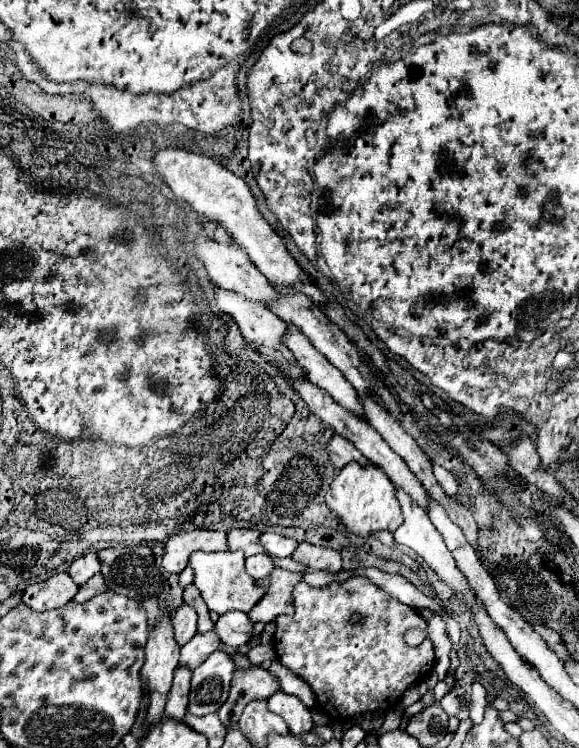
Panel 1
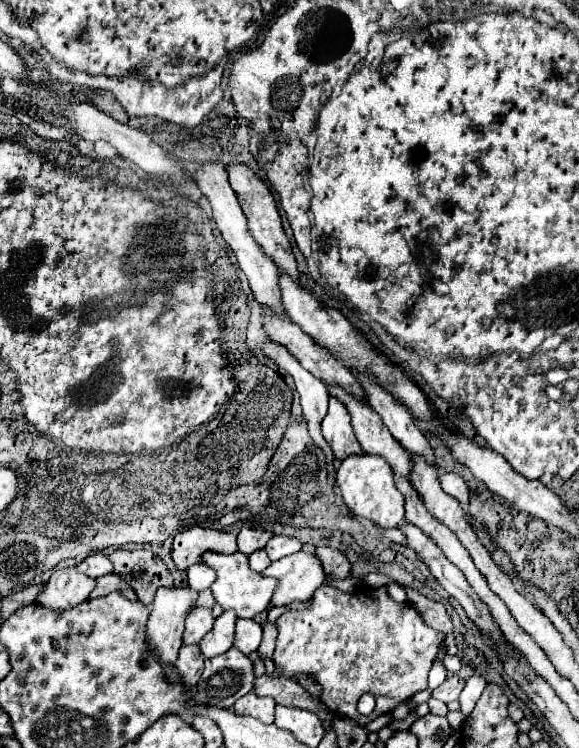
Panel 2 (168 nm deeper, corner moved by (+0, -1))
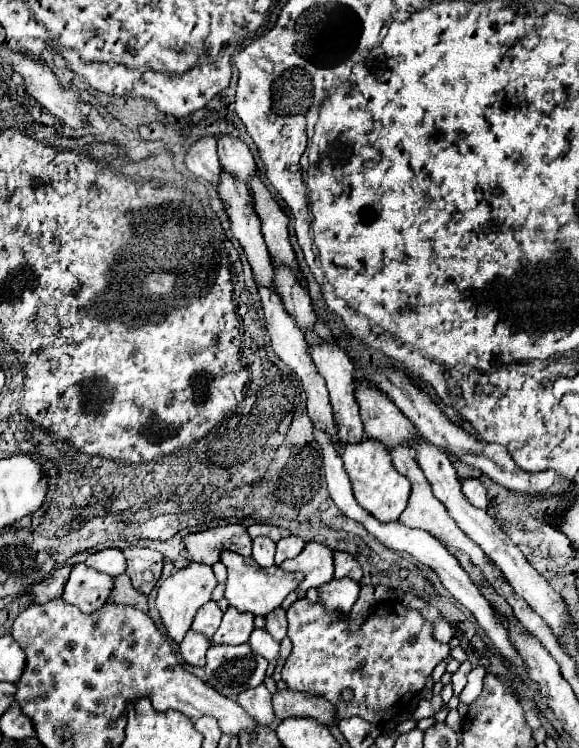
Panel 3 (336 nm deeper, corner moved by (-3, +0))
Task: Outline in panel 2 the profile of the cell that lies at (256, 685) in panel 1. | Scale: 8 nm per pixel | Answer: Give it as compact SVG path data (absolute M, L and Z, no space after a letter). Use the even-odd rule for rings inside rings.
M261 675L255 679L255 693L259 693L261 697L273 697L275 703L279 705L287 705L287 707L301 707L307 709L311 713L319 713L323 709L323 703L309 695L295 679L287 679L287 677L271 677L271 675Z

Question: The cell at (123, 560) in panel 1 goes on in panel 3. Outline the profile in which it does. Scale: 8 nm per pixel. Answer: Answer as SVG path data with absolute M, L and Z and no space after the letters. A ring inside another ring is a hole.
M126 548L124 556L128 564L126 574L130 576L132 586L144 596L148 596L156 586L156 582L160 580L164 562L162 554L150 548Z

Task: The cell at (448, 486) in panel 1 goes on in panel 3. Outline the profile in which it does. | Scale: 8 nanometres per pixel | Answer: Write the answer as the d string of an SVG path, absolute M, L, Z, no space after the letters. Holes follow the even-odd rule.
M466 478L466 480L462 480L462 492L464 492L464 496L466 496L476 508L488 510L486 488L484 488L478 480L474 480L474 478Z

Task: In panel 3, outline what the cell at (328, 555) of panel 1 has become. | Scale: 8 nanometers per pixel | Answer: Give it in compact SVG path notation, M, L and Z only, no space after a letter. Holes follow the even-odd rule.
M336 552L336 554L334 554L334 566L336 566L334 578L344 578L344 576L348 576L348 578L352 578L354 582L360 582L360 578L362 578L362 568L360 568L360 564L354 560L354 556L350 556L350 554L346 554L346 552Z

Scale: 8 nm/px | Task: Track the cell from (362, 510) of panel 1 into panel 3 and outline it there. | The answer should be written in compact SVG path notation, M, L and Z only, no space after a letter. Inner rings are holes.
M368 438L368 440L362 440L358 444L344 446L342 460L344 460L344 468L350 476L354 498L358 500L358 504L364 510L368 510L374 518L378 518L380 522L398 520L398 516L402 514L402 510L408 504L410 482L394 468L390 452L386 448L382 448L380 442Z

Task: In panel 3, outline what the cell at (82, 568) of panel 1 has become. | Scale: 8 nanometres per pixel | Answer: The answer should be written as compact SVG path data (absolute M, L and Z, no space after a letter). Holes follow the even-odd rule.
M106 548L106 550L90 554L86 564L90 568L104 572L104 574L110 574L110 576L120 576L126 572L124 554L122 554L122 550L116 550L116 548Z

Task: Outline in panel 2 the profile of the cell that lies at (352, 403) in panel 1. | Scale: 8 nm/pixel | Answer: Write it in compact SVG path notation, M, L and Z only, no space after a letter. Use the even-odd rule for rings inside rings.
M327 385L327 391L331 397L339 397L339 401L347 405L347 411L351 413L351 425L355 429L357 441L361 443L363 451L385 457L395 473L407 477L411 467L409 457L405 449L393 439L389 429L383 425L381 417L369 405L363 405L363 401L355 401L353 397L347 397L347 393L339 389L339 385Z

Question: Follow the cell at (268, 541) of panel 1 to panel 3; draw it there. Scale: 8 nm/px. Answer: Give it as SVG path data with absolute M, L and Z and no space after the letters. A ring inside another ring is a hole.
M300 536L282 538L282 540L278 542L278 548L276 548L276 564L282 564L284 560L298 556L304 546L306 546L306 542L304 542Z

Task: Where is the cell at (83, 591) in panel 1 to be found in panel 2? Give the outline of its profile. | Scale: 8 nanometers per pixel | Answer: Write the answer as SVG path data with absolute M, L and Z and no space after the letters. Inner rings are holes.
M109 573L109 575L103 575L103 577L97 577L97 585L95 585L95 589L91 591L91 597L89 599L95 599L95 597L103 597L103 595L109 595L111 591L117 591L117 593L121 593L123 597L127 597L127 599L131 599L131 601L135 601L137 599L137 595L135 595L135 591L121 579L121 577L117 577L117 575L113 575L113 573Z

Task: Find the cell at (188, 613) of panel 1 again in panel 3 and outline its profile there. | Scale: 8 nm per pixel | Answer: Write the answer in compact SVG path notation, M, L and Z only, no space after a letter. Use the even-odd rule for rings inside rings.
M210 600L210 602L204 604L204 608L198 610L192 628L194 628L196 632L202 632L204 636L212 638L214 632L218 630L218 626L220 626L220 620L222 620L222 610L218 608L216 602Z

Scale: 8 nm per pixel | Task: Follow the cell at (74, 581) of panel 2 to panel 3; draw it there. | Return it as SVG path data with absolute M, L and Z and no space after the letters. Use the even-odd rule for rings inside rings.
M76 564L66 582L62 598L68 604L74 604L82 612L90 614L108 602L112 582L114 582L112 576L96 572L86 564Z

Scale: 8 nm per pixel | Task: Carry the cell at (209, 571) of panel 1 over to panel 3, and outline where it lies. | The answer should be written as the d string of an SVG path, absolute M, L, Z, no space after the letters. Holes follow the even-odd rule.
M230 550L222 552L222 562L228 568L228 580L226 580L224 596L228 598L230 606L238 608L240 612L252 612L252 614L260 614L260 616L270 614L274 608L280 608L282 600L292 590L296 590L300 580L302 580L302 572L284 572L276 564L270 568L262 568L252 560L252 556L244 558L244 556L230 552Z

